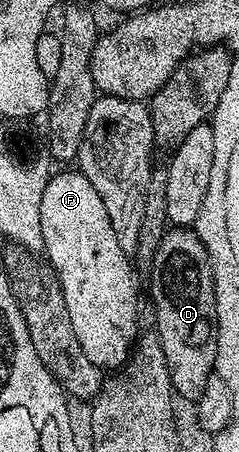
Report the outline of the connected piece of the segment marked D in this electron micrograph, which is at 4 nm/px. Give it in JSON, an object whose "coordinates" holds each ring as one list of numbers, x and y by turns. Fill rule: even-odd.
{"coordinates":[[171,229,163,236,161,245,149,268,151,274,151,303,155,306,154,330,161,337,161,349,165,353,165,365,169,369,171,390,183,401,197,401,205,393,205,381,216,374,217,324,215,321,215,278,211,275,211,263,207,260,205,245,191,229]]}

